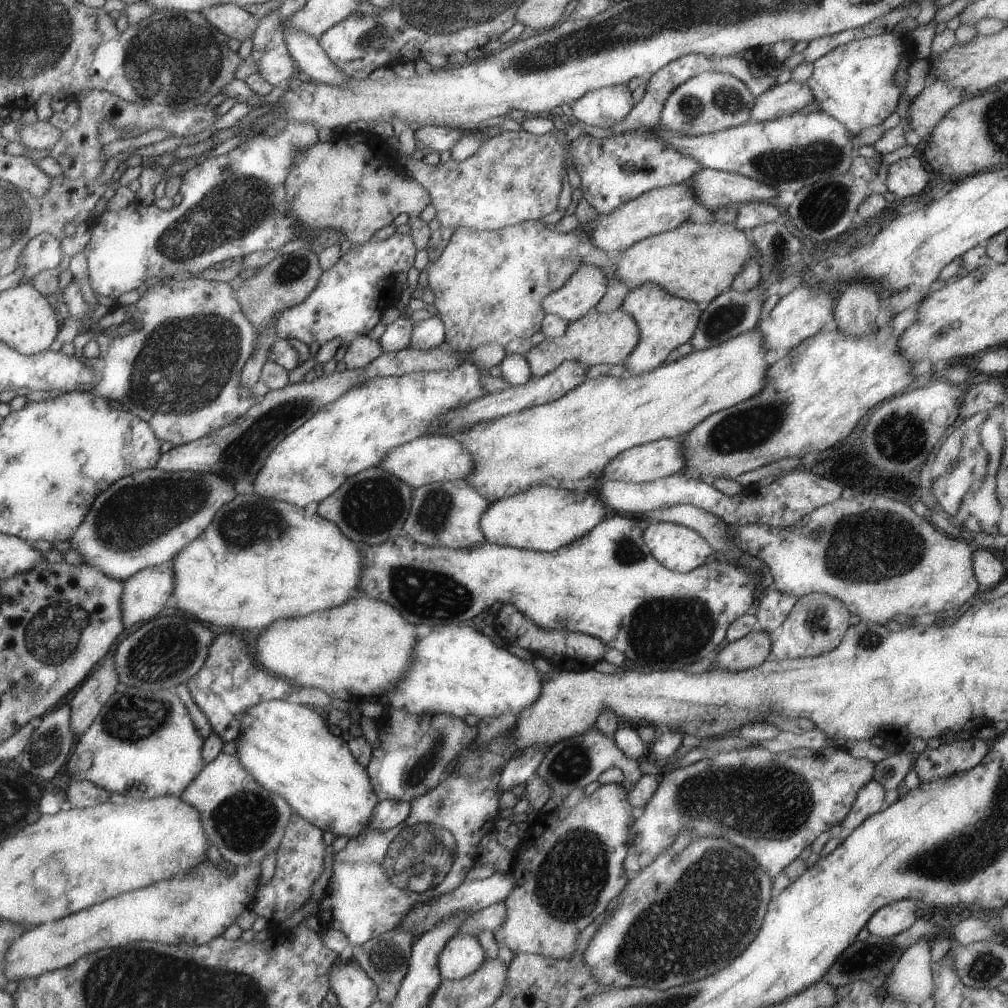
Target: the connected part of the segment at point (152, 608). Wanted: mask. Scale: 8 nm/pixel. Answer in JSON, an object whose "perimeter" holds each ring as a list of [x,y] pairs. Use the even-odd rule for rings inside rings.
{"perimeter":[[[172,561],[140,570],[124,581],[122,620],[126,626],[158,616],[174,590]]]}

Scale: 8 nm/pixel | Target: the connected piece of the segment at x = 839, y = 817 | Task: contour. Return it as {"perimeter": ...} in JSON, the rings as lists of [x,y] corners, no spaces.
{"perimeter":[[[760,746],[729,752],[718,751],[712,758],[701,759],[660,776],[658,790],[630,826],[629,845],[639,855],[649,852],[657,857],[672,846],[683,828],[691,829],[693,839],[720,834],[732,844],[744,848],[773,879],[798,859],[802,851],[810,847],[822,832],[842,824],[850,814],[860,788],[874,778],[874,764],[866,758],[854,758],[843,746],[826,746],[822,750],[796,748],[780,754],[766,752],[766,748]]]}

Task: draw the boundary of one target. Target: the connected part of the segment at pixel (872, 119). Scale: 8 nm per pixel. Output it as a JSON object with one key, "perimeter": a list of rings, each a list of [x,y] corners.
{"perimeter":[[[890,32],[837,46],[813,62],[813,73],[807,85],[822,111],[842,122],[846,130],[856,136],[866,128],[882,125],[896,112],[905,87],[896,86],[894,76],[902,56],[911,57],[910,46],[907,38],[894,36]]]}

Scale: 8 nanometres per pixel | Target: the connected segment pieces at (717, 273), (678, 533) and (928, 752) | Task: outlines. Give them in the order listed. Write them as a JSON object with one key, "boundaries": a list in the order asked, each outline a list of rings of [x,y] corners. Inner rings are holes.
{"boundaries":[[[[714,220],[703,224],[686,221],[674,230],[632,244],[616,260],[615,274],[629,289],[654,283],[672,296],[706,304],[731,288],[732,282],[750,258],[758,259],[758,250],[747,231],[741,231],[734,224]]],[[[650,522],[643,529],[643,537],[658,564],[677,573],[704,565],[704,560],[714,551],[695,530],[670,522]]],[[[974,734],[968,740],[943,742],[938,748],[926,748],[919,754],[914,770],[921,782],[936,778],[948,778],[958,772],[966,772],[985,760],[990,750],[989,742]]]]}

